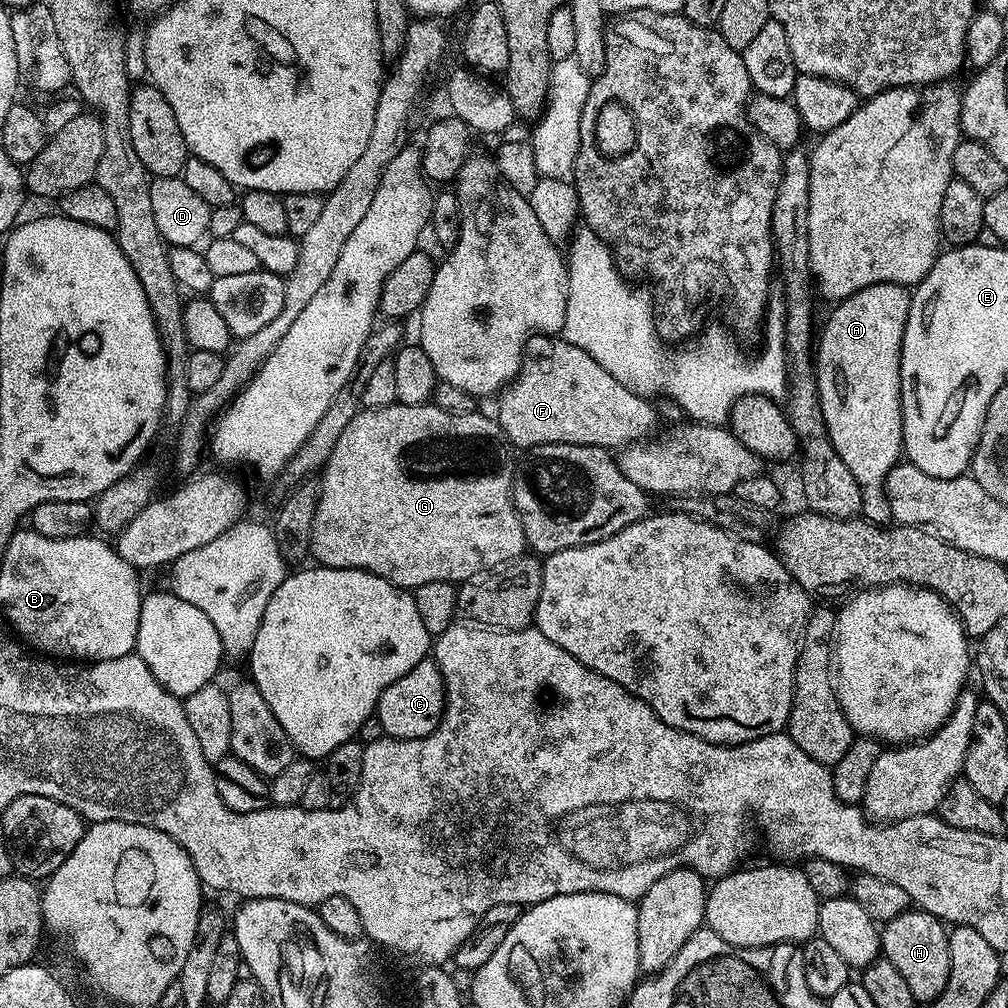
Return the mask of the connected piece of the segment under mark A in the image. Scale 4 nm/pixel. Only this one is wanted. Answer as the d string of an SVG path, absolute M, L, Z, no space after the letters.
M902 284L866 286L839 301L824 324L820 345L815 345L816 373L814 379L820 392L820 409L828 431L828 441L838 452L838 458L850 466L850 474L864 489L865 507L881 505L882 482L888 469L901 459L904 451L904 423L900 401L900 351L902 338L912 305L912 292Z

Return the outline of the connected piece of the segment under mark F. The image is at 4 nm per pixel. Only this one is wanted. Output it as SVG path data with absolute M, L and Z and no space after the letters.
M531 336L526 345L524 363L519 376L504 389L500 400L498 423L509 444L531 450L543 444L589 444L609 450L623 450L630 444L649 439L656 428L656 408L651 399L634 394L614 374L606 374L594 358L578 350L563 338Z

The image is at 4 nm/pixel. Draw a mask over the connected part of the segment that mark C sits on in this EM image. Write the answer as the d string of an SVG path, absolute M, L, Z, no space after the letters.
M435 659L418 662L418 666L410 670L410 674L402 674L398 682L386 686L374 714L382 724L385 737L417 740L434 734L444 717L444 679Z

